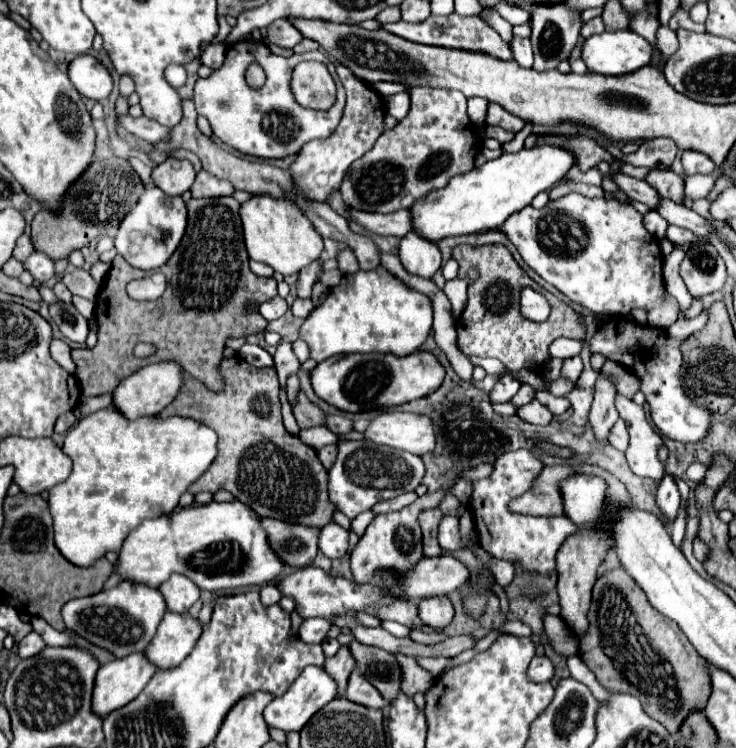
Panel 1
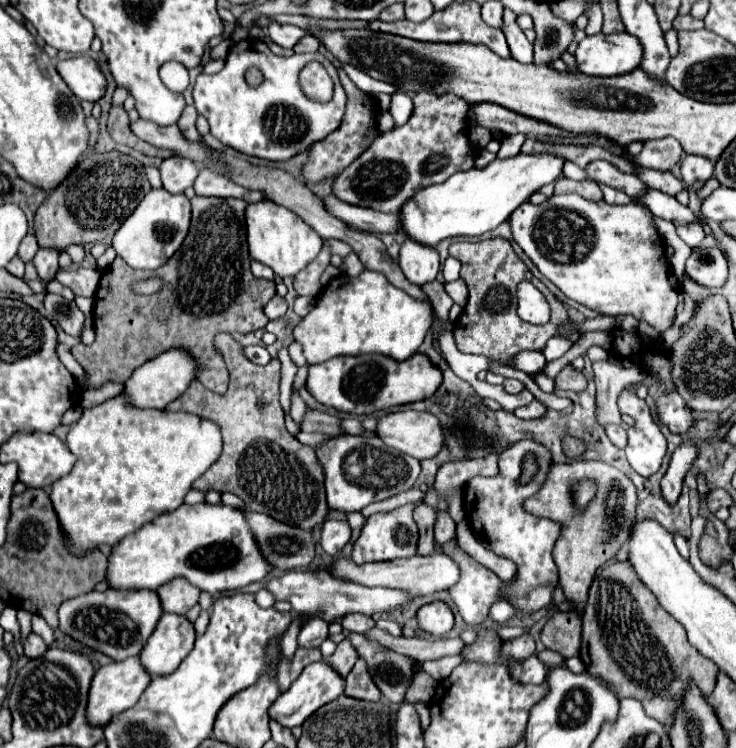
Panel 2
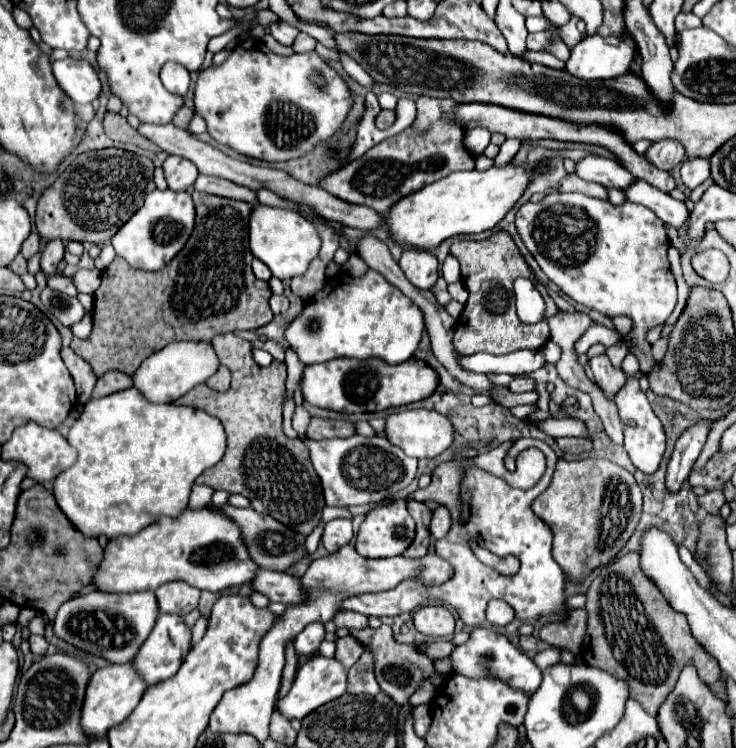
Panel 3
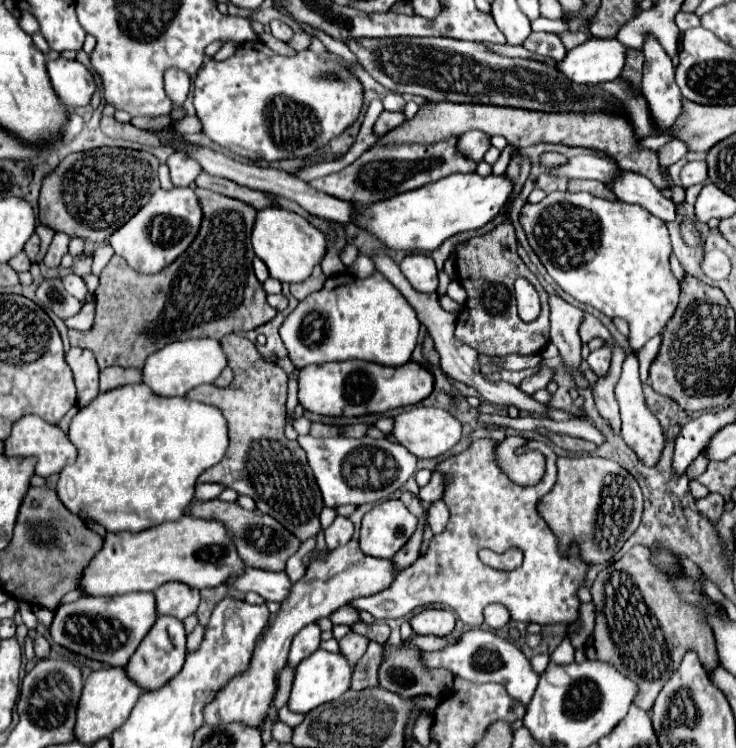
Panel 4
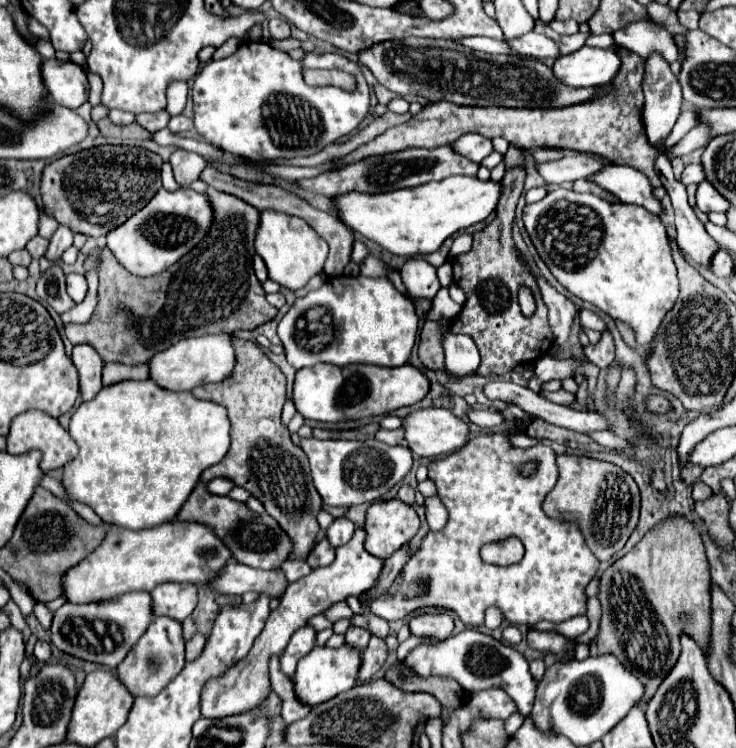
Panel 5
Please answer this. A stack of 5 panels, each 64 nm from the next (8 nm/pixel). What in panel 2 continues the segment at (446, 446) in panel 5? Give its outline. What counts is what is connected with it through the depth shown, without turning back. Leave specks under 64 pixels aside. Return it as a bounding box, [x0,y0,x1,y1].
[376,410,444,460]

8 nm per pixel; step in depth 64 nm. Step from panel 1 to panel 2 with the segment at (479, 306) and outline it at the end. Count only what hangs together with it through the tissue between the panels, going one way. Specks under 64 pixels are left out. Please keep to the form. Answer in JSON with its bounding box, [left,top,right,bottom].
[450,238,570,362]

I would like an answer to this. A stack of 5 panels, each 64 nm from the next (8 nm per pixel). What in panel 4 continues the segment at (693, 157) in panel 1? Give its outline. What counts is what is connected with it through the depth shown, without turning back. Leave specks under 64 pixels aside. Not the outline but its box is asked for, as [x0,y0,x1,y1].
[680,160,708,188]

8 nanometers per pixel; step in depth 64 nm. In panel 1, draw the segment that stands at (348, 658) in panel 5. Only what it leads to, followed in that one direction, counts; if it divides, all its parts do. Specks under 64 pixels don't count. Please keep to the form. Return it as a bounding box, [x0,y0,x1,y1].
[264,666,336,732]

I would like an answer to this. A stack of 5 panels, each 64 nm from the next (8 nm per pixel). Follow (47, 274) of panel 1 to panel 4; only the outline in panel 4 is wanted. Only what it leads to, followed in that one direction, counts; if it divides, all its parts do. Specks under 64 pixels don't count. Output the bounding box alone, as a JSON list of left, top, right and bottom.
[44,232,70,268]

